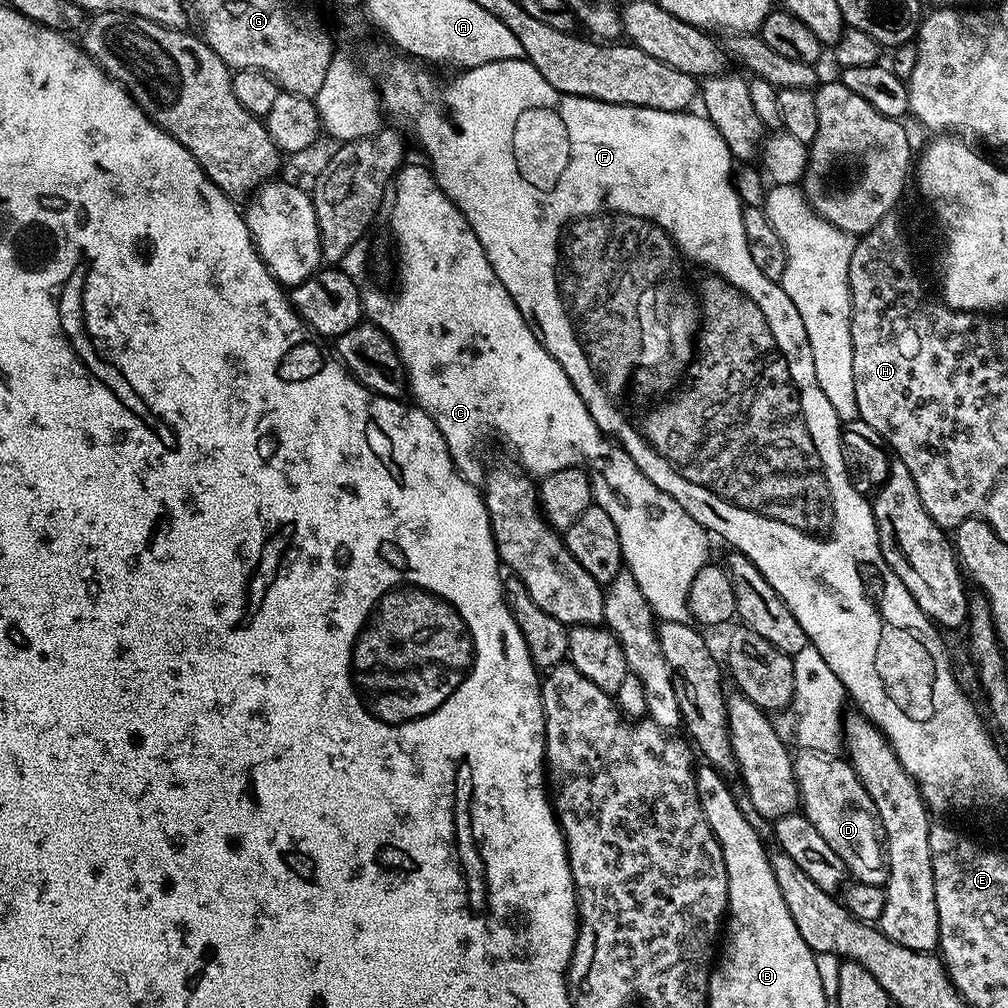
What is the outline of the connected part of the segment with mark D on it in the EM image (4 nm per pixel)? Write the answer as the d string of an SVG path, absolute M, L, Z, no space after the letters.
M797 751L794 774L800 783L802 815L826 838L826 846L842 858L845 869L857 881L883 885L888 878L888 862L882 843L880 817L866 786L847 759L827 752Z

